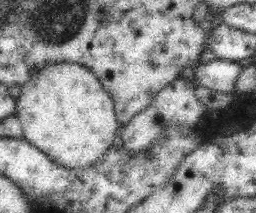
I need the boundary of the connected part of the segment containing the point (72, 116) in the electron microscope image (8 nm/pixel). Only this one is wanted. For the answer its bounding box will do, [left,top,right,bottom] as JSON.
[16,62,118,170]

